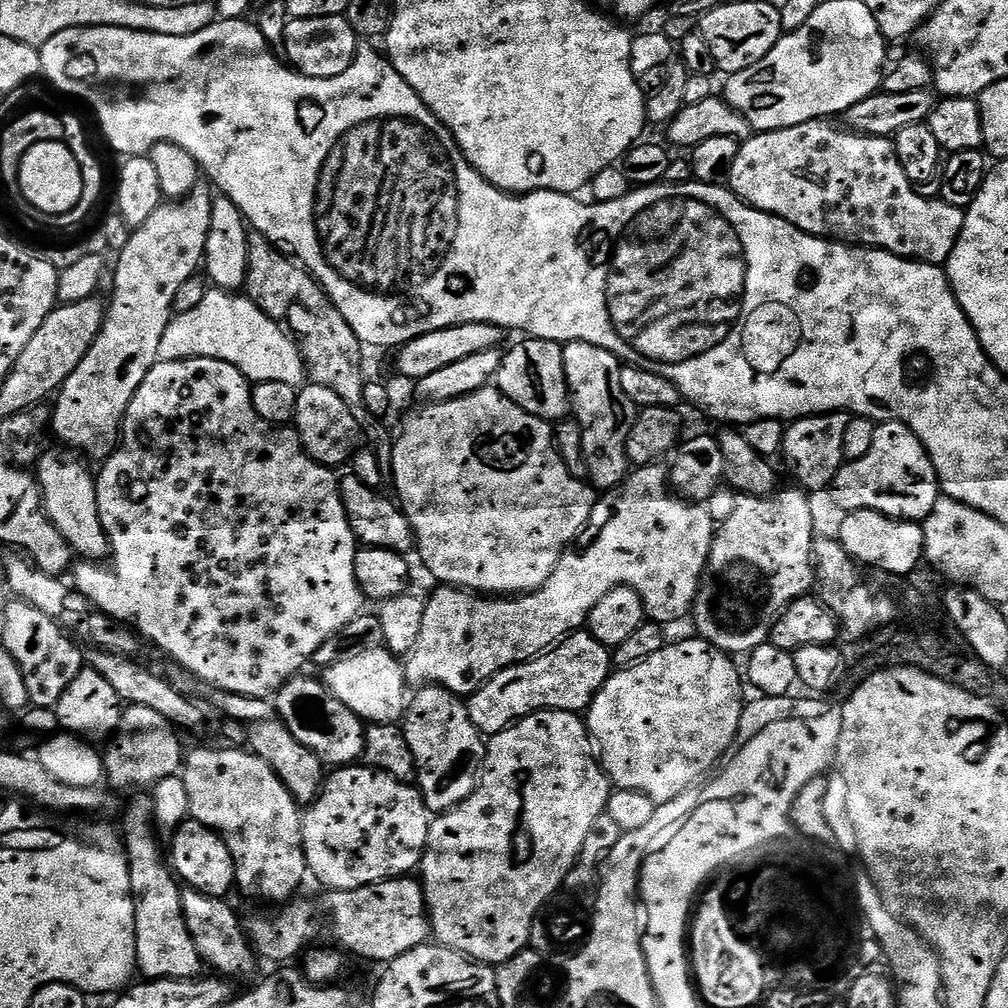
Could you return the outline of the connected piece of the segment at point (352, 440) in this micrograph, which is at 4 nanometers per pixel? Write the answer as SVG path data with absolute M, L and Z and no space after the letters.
M311 382L305 383L305 385L305 388L301 387L296 394L298 406L294 421L294 430L300 435L302 446L319 464L347 465L362 444L359 426L354 422L349 407L342 402L338 394L334 394L334 391L328 390L325 386Z

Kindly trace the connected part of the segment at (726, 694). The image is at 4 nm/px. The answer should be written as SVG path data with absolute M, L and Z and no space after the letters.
M693 638L693 640L680 640L677 644L665 643L664 648L658 650L658 654L650 654L650 658L646 658L629 668L613 671L609 675L608 681L602 685L600 692L592 699L591 706L586 710L586 723L595 747L598 749L598 759L604 773L616 788L638 790L649 796L655 804L665 804L704 780L729 755L730 749L737 743L736 735L740 729L740 719L746 707L745 701L740 701L742 672L741 669L740 672L736 669L736 664L732 660L735 659L729 653L720 651L713 644L708 644L702 639Z

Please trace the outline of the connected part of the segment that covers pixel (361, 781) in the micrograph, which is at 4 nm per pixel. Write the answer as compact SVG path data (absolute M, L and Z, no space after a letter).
M340 766L327 773L324 787L320 789L320 794L316 797L314 803L307 805L302 819L304 821L304 825L302 826L304 857L308 863L308 871L311 879L316 879L322 887L328 888L327 890L331 890L332 892L349 892L350 890L358 890L362 886L370 886L383 880L404 878L409 874L415 873L420 867L421 860L424 859L424 847L428 841L428 831L430 830L434 816L433 813L428 811L424 795L420 793L419 787L412 784L403 784L401 780L394 778L388 772L379 772L376 768L369 768L367 766Z

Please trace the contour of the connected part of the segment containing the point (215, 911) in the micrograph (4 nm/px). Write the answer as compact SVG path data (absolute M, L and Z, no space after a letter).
M186 888L182 890L183 917L186 918L187 929L194 938L194 946L198 950L201 961L208 964L209 969L229 978L248 976L256 968L258 953L252 947L245 925L238 920L237 914L223 897L202 895L201 892Z

